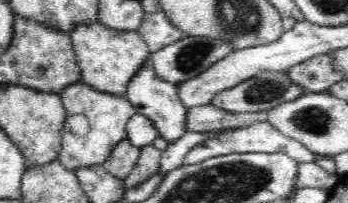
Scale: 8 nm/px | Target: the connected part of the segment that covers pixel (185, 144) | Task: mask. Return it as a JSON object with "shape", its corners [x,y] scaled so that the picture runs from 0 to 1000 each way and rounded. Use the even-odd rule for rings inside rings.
{"shape":[[[664,635],[612,640],[612,650],[589,655],[537,645],[520,690],[486,704],[480,729],[466,744],[463,828],[451,852],[480,857],[486,842],[526,818],[529,778],[560,714],[578,709],[606,675],[618,680],[629,655],[655,655],[658,645]]]}

